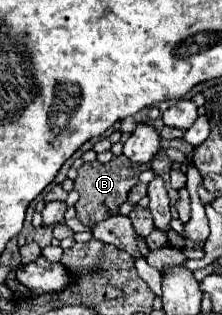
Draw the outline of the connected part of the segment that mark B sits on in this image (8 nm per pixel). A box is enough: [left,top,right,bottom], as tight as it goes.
[75,155,151,227]

